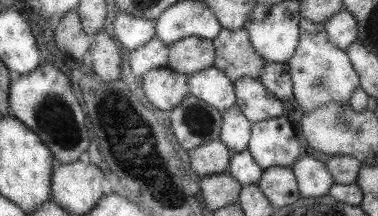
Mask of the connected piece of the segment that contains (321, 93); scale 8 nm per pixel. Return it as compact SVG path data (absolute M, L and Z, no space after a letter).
M301 18L297 50L286 64L291 78L292 96L302 108L302 112L330 102L349 105L350 93L360 86L357 72L349 61L345 51L329 42L323 23Z

